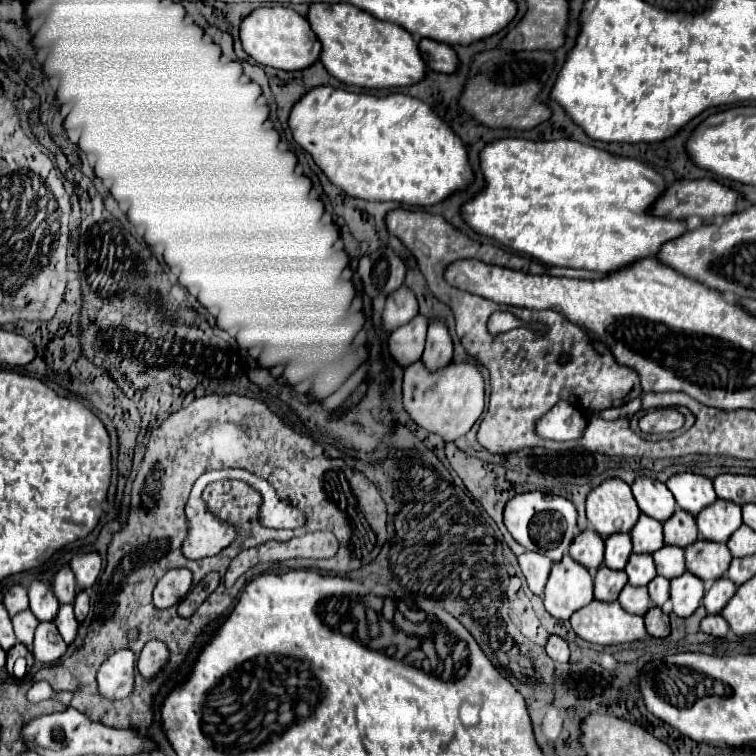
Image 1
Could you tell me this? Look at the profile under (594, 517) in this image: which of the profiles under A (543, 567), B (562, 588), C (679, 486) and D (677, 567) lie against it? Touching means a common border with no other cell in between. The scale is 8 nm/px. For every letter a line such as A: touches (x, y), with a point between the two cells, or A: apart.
A: apart
B: apart
C: apart
D: apart

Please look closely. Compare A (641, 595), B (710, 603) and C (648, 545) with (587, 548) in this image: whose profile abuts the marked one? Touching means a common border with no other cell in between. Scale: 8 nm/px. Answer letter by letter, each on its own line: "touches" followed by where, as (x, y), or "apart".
A: apart
B: apart
C: apart

